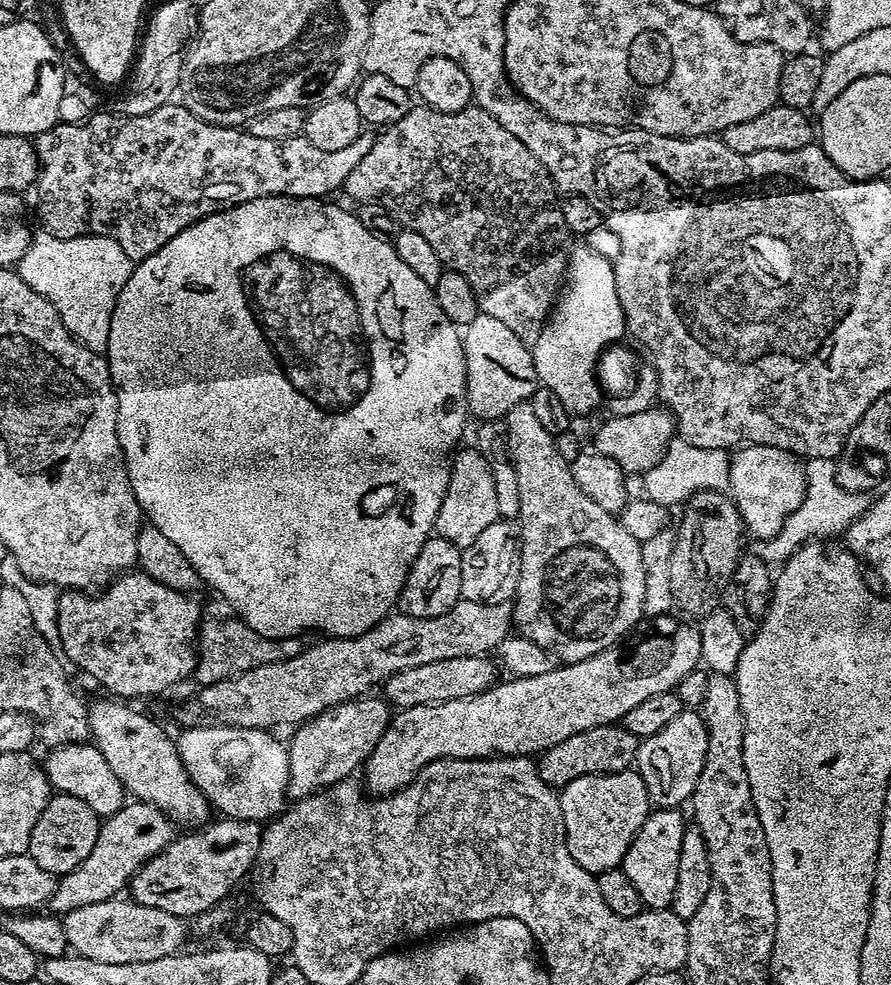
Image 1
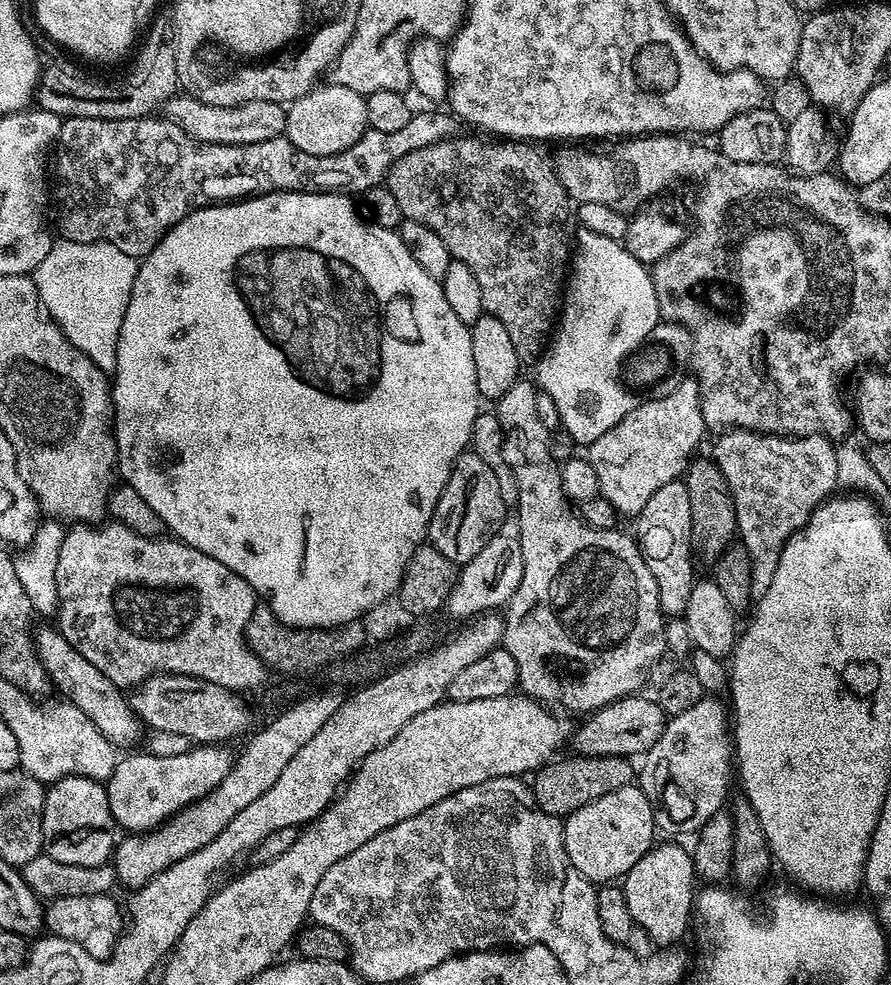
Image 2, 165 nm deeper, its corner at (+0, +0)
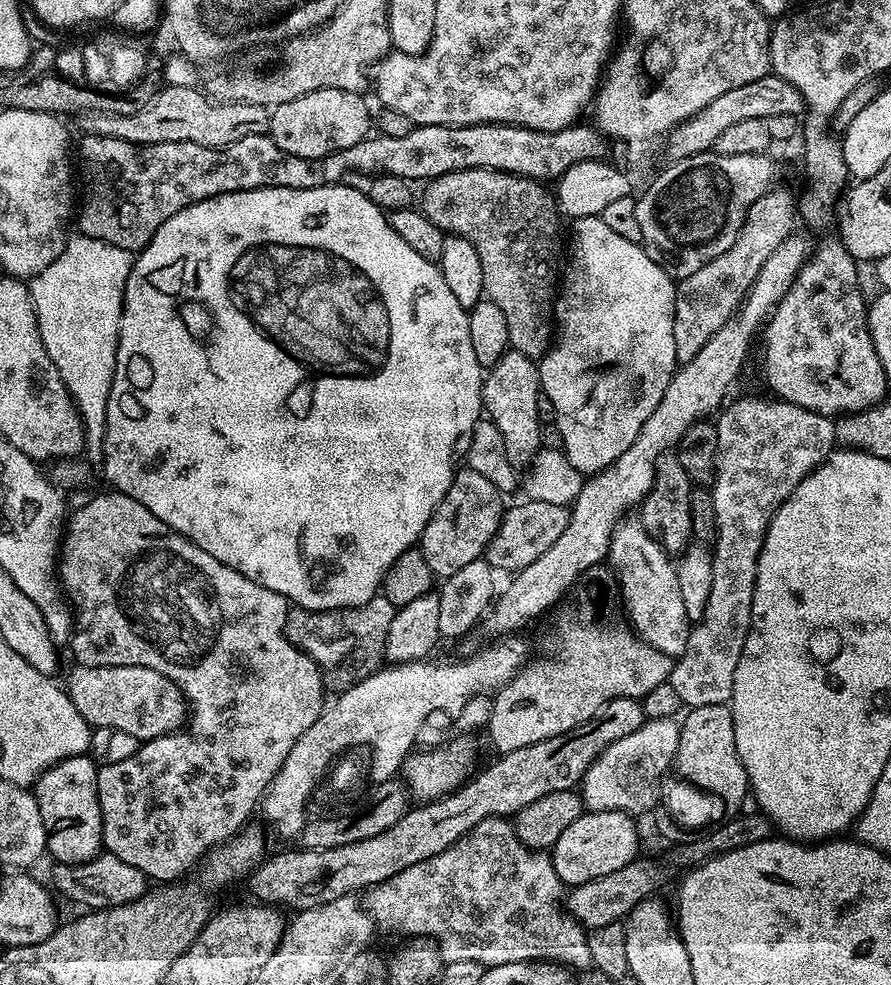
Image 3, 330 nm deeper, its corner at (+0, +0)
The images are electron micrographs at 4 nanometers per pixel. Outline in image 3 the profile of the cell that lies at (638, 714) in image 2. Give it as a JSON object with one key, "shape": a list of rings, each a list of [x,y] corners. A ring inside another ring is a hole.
{"shape":[[[629,696],[614,698],[594,714],[582,726],[546,742],[534,742],[522,750],[510,750],[497,755],[489,768],[475,773],[455,792],[439,800],[429,800],[419,806],[409,807],[408,813],[390,830],[374,834],[374,838],[362,838],[362,842],[346,842],[346,846],[329,848],[301,848],[293,846],[289,852],[276,852],[260,861],[247,877],[248,892],[253,901],[279,906],[281,909],[305,912],[314,906],[334,902],[343,896],[363,893],[375,884],[389,880],[410,866],[432,858],[458,842],[491,816],[515,817],[530,802],[546,798],[558,790],[575,789],[584,779],[586,770],[618,738],[634,734],[645,722],[644,705]]]}

